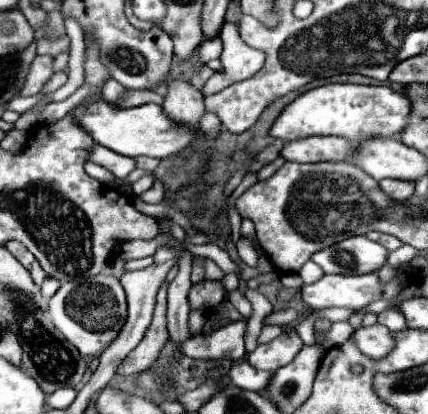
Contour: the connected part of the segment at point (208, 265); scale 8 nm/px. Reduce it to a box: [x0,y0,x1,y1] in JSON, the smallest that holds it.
[202,258,224,280]

